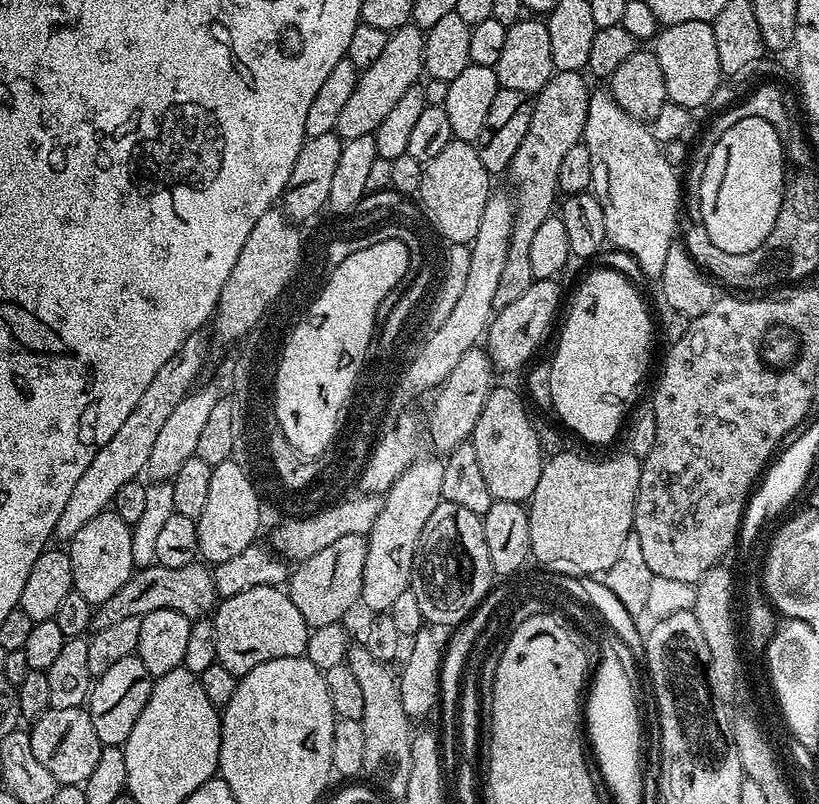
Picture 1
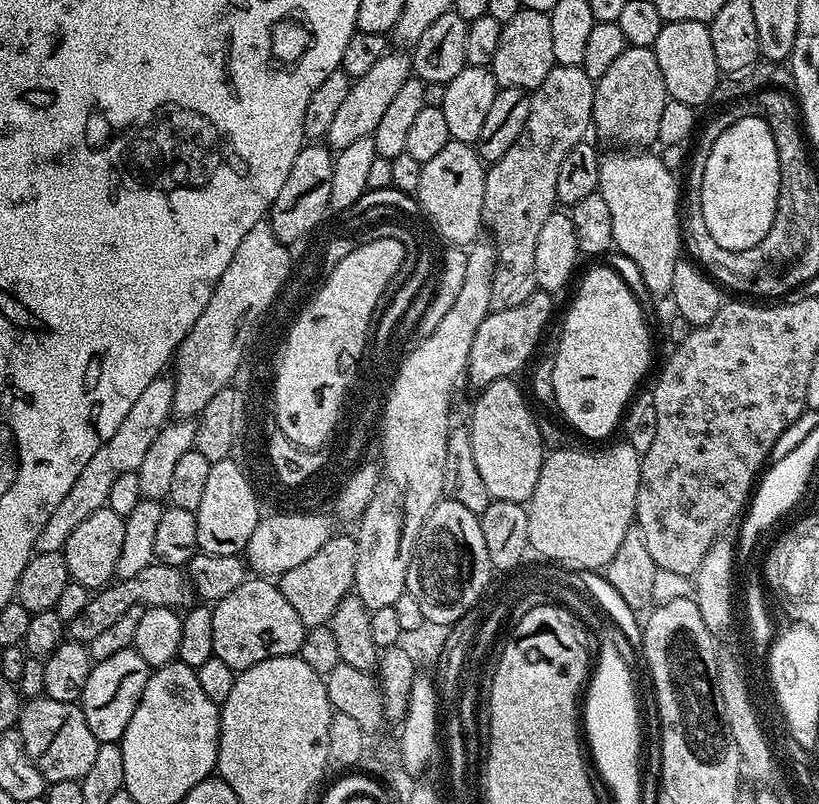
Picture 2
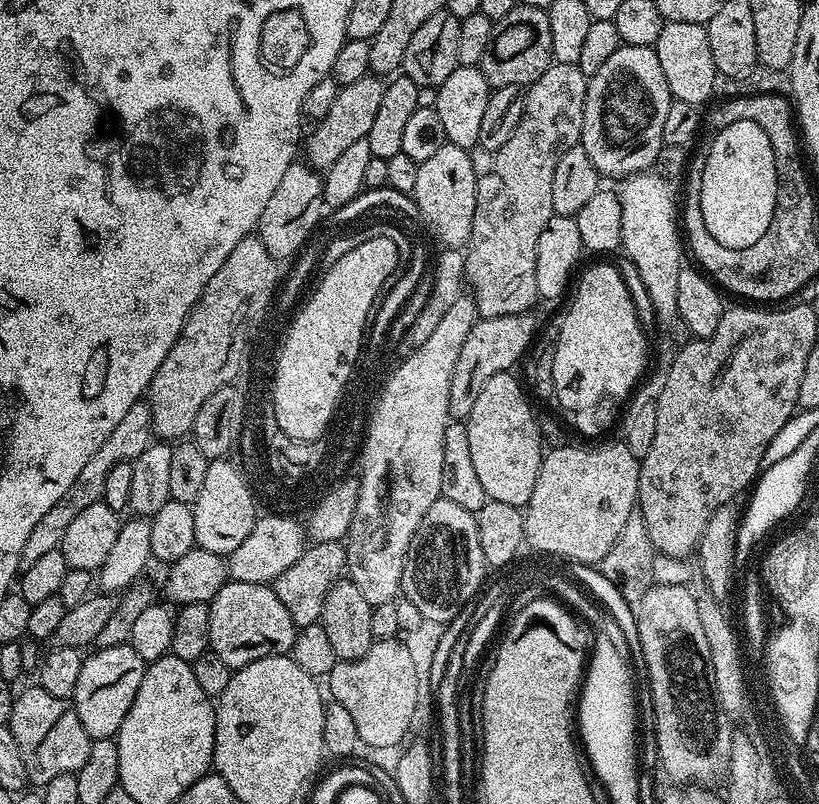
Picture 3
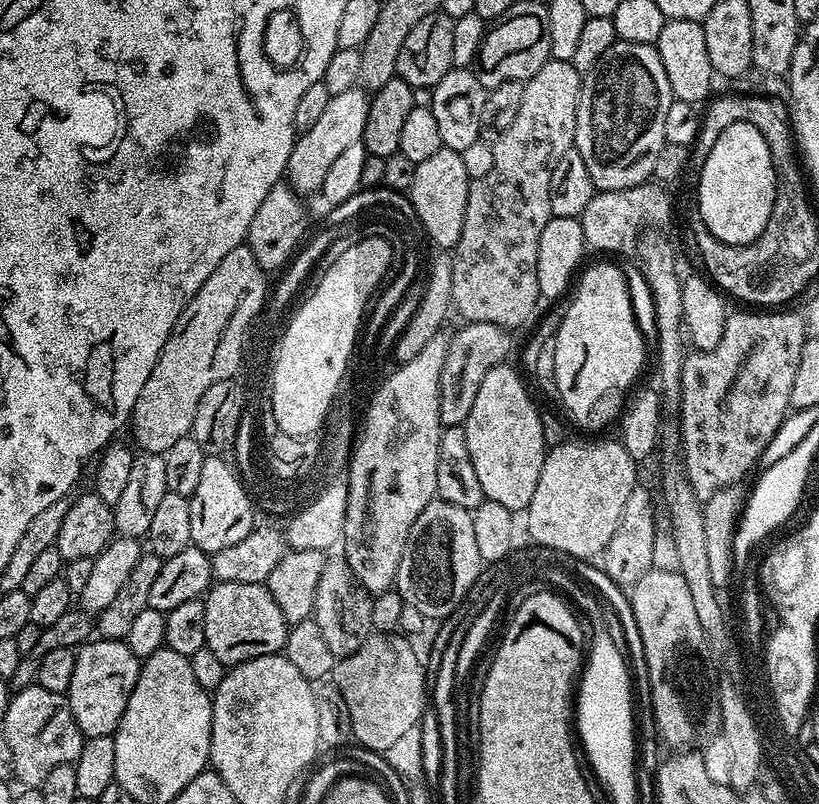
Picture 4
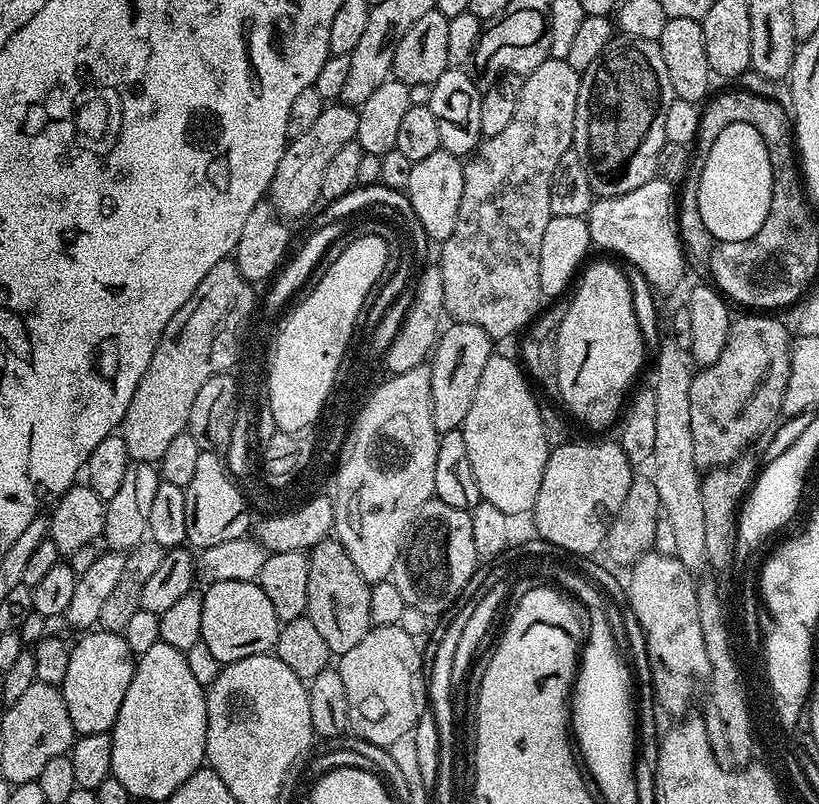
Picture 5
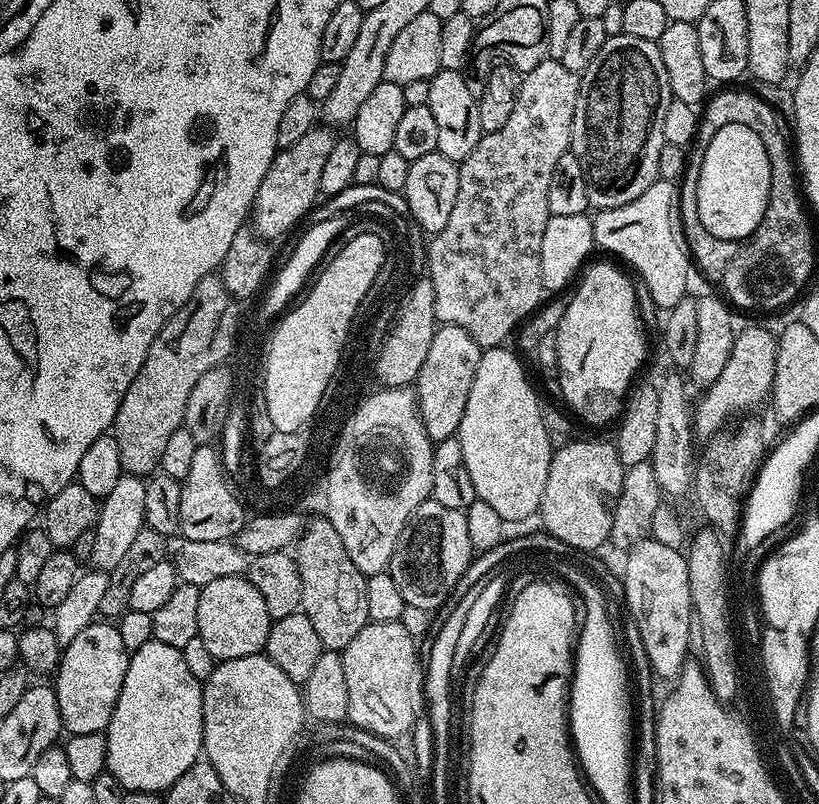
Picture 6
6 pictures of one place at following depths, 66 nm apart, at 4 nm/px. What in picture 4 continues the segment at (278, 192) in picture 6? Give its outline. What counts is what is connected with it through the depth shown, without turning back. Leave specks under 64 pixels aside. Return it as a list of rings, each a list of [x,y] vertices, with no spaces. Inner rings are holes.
[[[359,87],[346,90],[346,94],[334,94],[330,102],[326,102],[326,110],[318,122],[297,135],[296,145],[290,150],[286,180],[301,197],[308,198],[311,192],[312,195],[319,193],[330,165],[339,157],[341,150],[363,140],[369,99],[369,93]]]

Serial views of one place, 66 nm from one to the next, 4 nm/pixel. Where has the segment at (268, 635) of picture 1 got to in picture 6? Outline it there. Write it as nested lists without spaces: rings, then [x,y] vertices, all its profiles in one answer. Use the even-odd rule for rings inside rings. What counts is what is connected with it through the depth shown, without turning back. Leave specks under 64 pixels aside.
[[[247,575],[217,578],[215,582],[210,582],[200,589],[198,636],[202,638],[202,642],[206,642],[206,647],[210,650],[210,654],[214,654],[217,662],[261,655],[268,647],[268,635],[272,629],[272,621],[272,615],[266,610],[266,601],[262,598],[262,594],[258,594],[258,590],[254,590]]]

